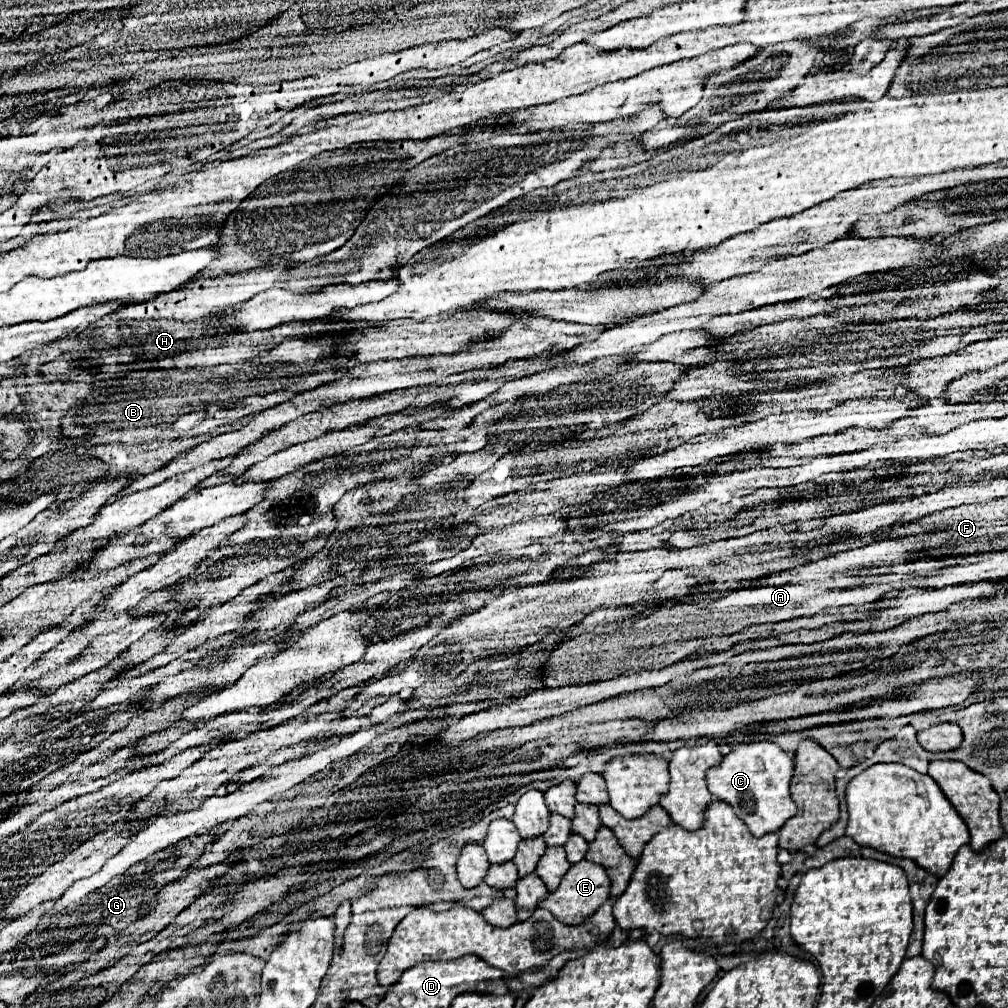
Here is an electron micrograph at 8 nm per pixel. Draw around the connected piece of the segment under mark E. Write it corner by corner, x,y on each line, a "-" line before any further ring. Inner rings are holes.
583,860
583,862
571,864
571,868
563,876
563,882
559,884
559,888
555,892
549,892
547,898
543,898
543,902
539,902
539,906
549,910
563,924
581,924
607,898
609,898
609,878
607,878
603,866
595,866
595,862

